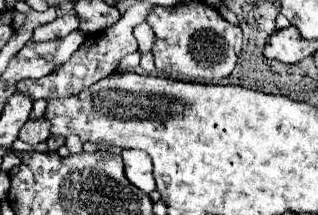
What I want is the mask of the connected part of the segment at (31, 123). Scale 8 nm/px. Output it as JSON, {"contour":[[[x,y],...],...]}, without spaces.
{"contour":[[[45,117],[41,119],[29,119],[23,129],[19,131],[19,139],[29,143],[29,145],[37,145],[37,143],[43,143],[47,141],[47,137],[51,135],[51,123],[47,123]]]}

